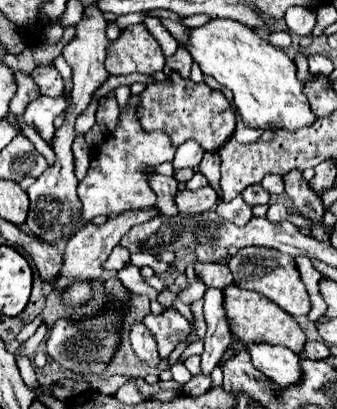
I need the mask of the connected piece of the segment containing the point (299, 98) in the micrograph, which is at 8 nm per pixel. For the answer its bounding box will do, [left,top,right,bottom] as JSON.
[185,20,315,132]

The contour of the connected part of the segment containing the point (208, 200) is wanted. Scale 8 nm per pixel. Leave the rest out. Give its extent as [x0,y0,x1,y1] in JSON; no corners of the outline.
[175,186,217,214]

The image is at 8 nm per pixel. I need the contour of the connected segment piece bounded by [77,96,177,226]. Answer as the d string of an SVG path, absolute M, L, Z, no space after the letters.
M131 96L129 110L121 112L119 128L111 136L107 136L99 146L95 146L89 172L79 182L77 194L83 204L79 222L83 226L87 226L95 216L101 216L101 214L107 218L113 218L123 212L149 210L155 206L155 192L147 184L147 174L151 172L147 170L147 166L173 160L177 148L163 132L143 132L137 120L137 102L139 98Z

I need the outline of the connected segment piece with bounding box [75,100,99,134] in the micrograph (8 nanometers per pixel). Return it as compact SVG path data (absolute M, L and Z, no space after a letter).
M93 100L75 120L75 134L85 134L91 130L91 126L95 124L95 112L97 112L97 100Z

